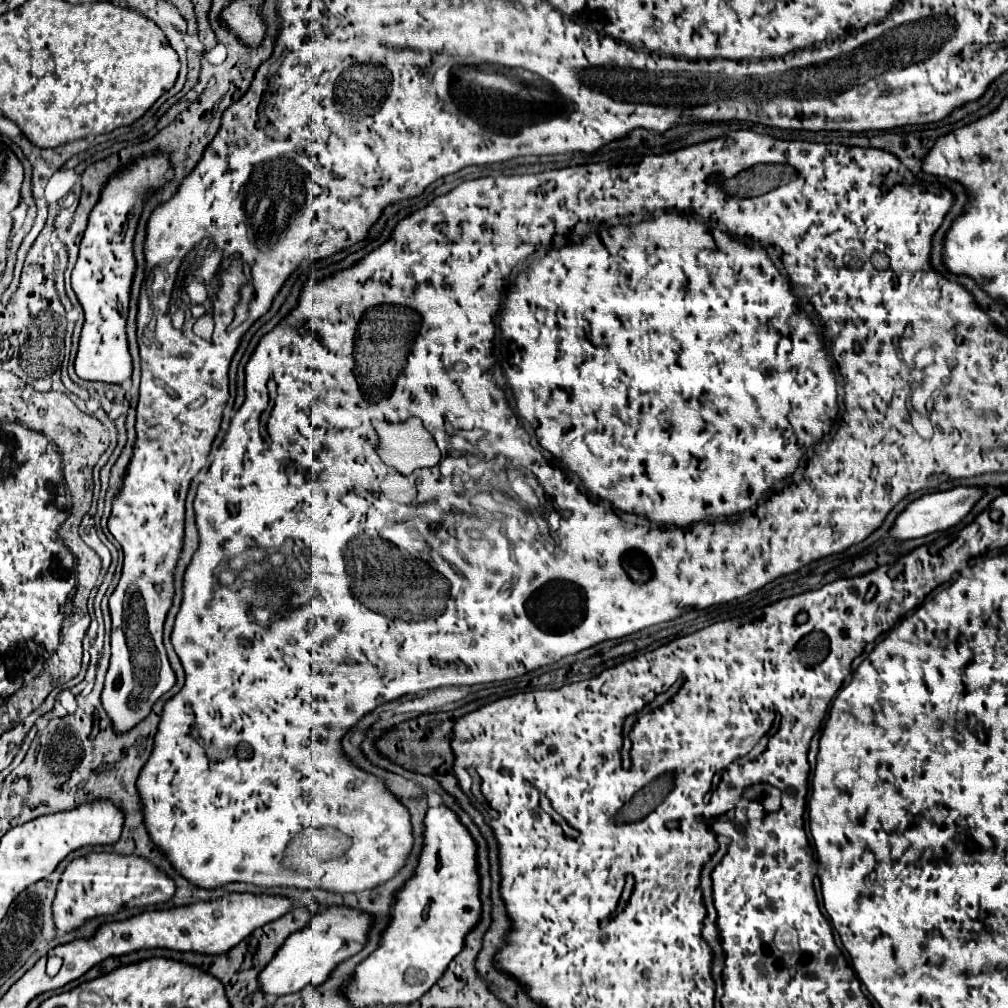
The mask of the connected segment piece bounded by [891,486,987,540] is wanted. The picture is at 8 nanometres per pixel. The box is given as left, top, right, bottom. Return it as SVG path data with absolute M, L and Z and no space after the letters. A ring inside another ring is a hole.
M957 486L951 490L943 490L943 492L933 492L933 494L925 494L917 500L913 500L905 512L901 512L895 520L895 526L891 528L891 534L899 540L909 540L909 538L919 538L919 536L927 536L933 532L941 532L947 530L951 526L955 526L957 522L961 522L971 510L973 506L985 496L985 488L979 486Z

